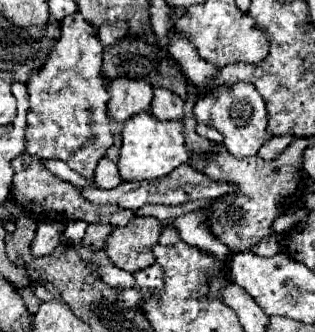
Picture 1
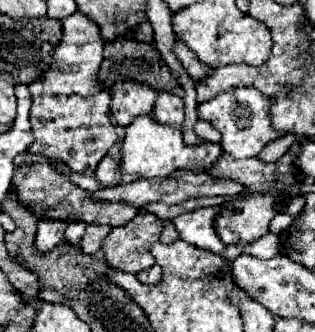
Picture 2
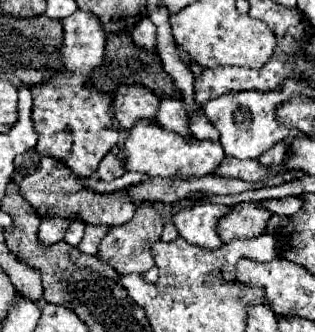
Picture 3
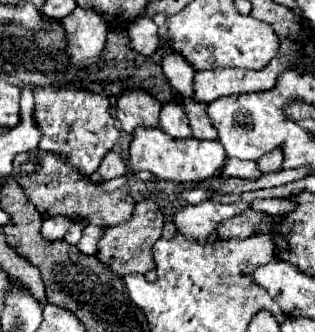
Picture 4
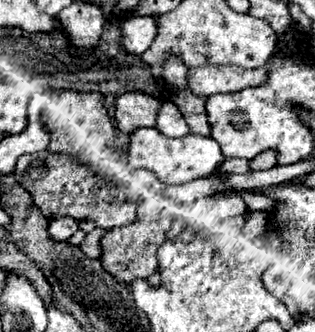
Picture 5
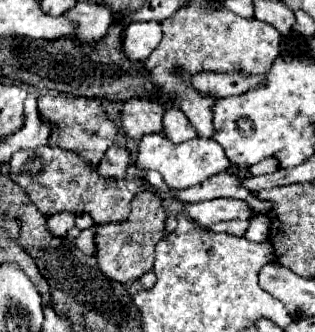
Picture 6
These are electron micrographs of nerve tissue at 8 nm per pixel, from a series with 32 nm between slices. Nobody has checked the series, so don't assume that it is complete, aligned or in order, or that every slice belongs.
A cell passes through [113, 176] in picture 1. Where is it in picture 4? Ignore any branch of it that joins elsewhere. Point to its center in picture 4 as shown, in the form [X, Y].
[113, 167]

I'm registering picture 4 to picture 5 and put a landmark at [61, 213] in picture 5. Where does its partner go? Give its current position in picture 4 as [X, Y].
[57, 210]

